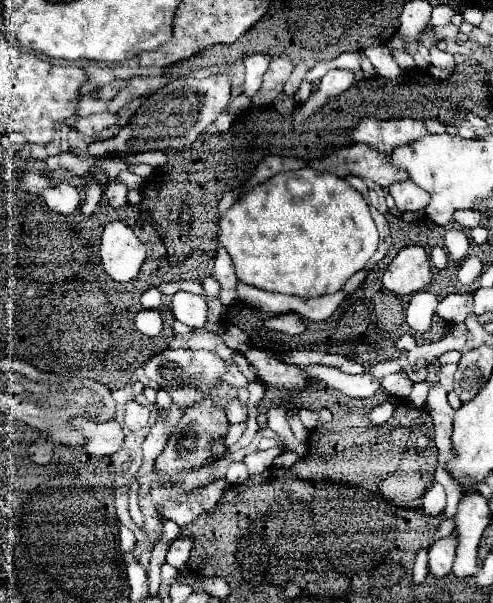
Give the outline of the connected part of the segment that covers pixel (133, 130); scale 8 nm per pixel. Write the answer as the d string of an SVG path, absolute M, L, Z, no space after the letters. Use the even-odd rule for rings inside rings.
M224 74L202 78L202 80L196 80L196 78L172 80L144 100L144 104L136 110L136 114L130 118L130 122L120 130L116 138L92 142L88 146L88 152L96 158L104 158L106 154L112 154L118 160L122 160L126 152L190 148L192 142L206 132L206 128L218 118L218 114L226 106L232 106L236 114L248 108L250 98L246 98L244 94L238 98L232 98L230 86L232 86L230 78Z

